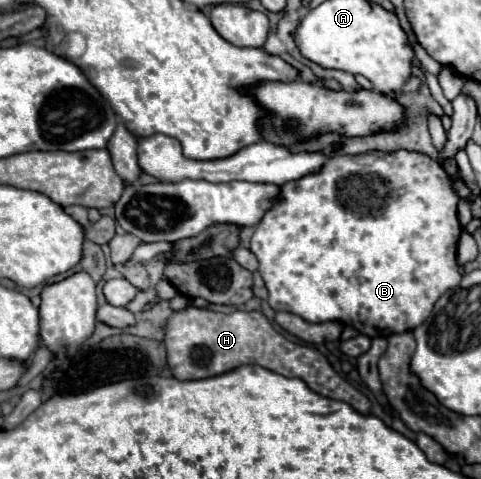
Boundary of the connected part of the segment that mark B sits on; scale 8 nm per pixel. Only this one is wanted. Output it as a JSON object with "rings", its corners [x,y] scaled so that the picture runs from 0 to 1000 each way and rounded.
{"rings":[[[771,313],[742,326],[692,326],[672,342],[672,359],[655,359],[655,367],[630,367],[622,376],[605,376],[605,384],[588,384],[588,418],[563,434],[563,443],[551,443],[543,455],[526,497],[522,497],[522,526],[538,543],[538,568],[551,585],[551,597],[559,605],[559,639],[568,647],[593,647],[626,660],[638,672],[713,672],[721,681],[734,681],[751,697],[767,706],[784,701],[813,701],[825,693],[846,693],[879,676],[888,660],[896,656],[896,643],[921,618],[921,610],[950,601],[958,589],[954,555],[946,547],[950,530],[950,505],[958,489],[958,468],[950,455],[950,409],[938,401],[938,384],[929,384],[929,367],[921,367],[921,351],[904,342],[900,330],[875,317],[850,317],[850,313],[825,313],[825,317],[792,317]]]}

